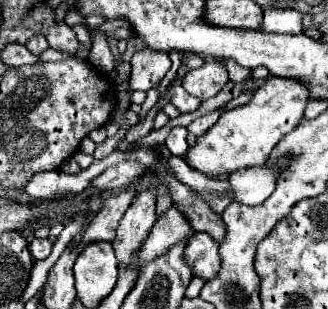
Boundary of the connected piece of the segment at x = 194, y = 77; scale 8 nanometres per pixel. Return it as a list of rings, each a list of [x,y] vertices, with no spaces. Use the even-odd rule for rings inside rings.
[[[205,63],[203,67],[189,71],[183,77],[181,85],[187,93],[205,101],[205,99],[215,97],[225,87],[227,81],[229,81],[227,69],[221,63]]]

